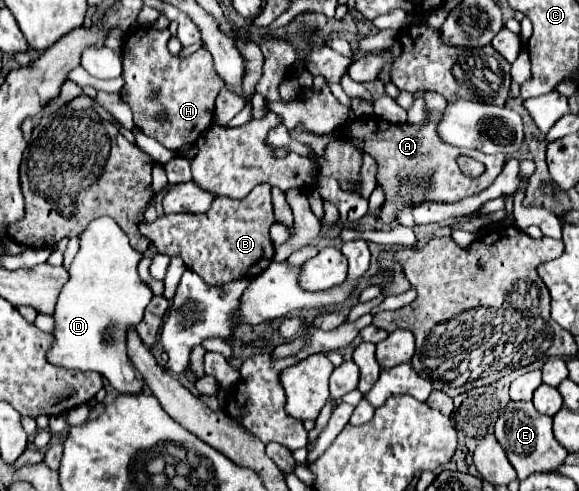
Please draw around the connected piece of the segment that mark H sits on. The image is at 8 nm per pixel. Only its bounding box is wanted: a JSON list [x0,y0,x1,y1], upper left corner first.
[121,27,223,151]

